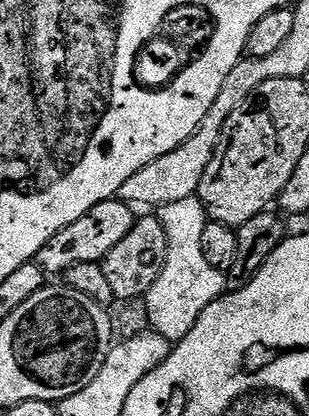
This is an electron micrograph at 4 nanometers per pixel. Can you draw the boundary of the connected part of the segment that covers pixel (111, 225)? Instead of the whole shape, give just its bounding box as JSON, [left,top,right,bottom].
[34,197,137,276]

